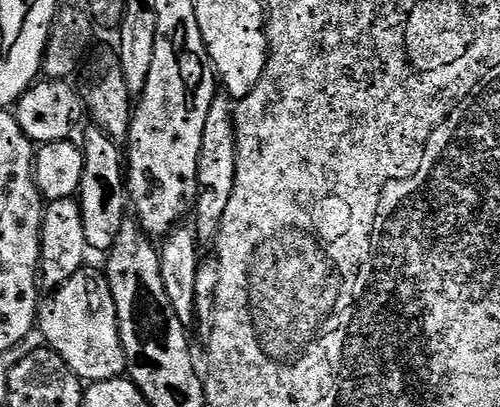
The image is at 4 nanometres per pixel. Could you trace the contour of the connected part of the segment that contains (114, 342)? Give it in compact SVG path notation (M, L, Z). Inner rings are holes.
M79 270L53 293L50 309L40 316L40 331L50 351L55 352L83 382L116 380L127 371L123 332L114 332L116 302L101 271Z

